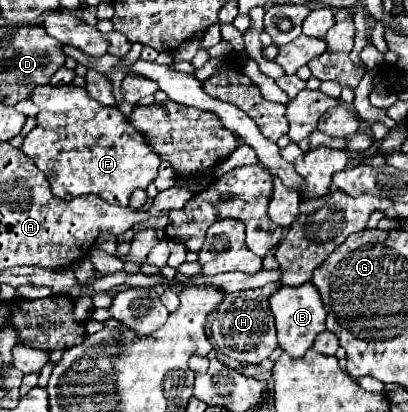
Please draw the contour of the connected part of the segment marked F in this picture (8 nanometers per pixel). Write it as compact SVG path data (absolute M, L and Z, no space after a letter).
M37 86L31 94L31 100L39 106L37 126L25 136L23 152L37 164L37 168L47 176L53 196L61 200L73 200L81 194L97 194L109 204L129 204L133 190L147 186L157 178L161 160L153 150L145 146L145 138L129 126L127 118L117 108L107 108L89 98L85 88L77 86Z

